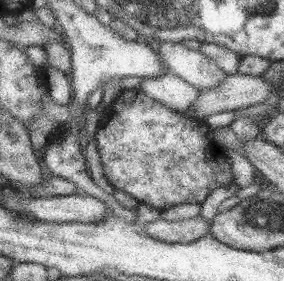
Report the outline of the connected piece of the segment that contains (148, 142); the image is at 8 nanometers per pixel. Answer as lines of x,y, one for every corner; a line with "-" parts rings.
132,88
123,90
116,95
116,98
111,102
111,105
106,107
106,111
98,121
94,140
95,144
97,144
97,153
99,154
102,170
107,181
114,187
114,189
120,189
127,195
133,197
138,203
149,203
153,209
161,210
182,203
201,204
205,197
207,197
207,194
210,194
215,188
235,184
229,163
227,163
226,149
213,137
212,128
198,118
189,117
189,115
185,115
185,113
176,112
175,110
161,105
159,101
155,101
155,99
151,99
148,95
141,93
139,89

